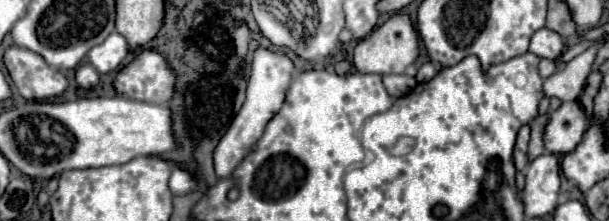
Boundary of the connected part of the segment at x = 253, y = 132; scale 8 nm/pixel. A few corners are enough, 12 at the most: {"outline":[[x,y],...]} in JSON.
{"outline":[[254,49],[246,101],[214,151],[228,177],[280,111],[288,55]]}

